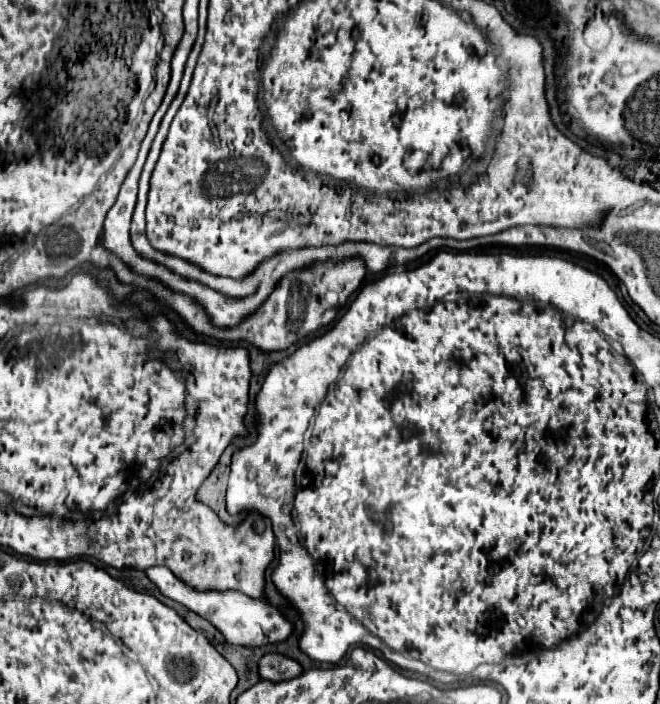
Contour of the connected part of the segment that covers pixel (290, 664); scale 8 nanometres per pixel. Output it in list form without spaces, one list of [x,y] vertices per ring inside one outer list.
[[[265,654],[259,662],[259,674],[261,678],[267,678],[271,682],[283,682],[293,680],[301,676],[303,668],[297,660],[283,656],[283,654]]]

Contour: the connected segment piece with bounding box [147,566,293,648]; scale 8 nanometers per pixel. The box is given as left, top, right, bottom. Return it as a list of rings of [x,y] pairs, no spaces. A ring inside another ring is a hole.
[[[165,566],[149,568],[147,576],[161,590],[163,596],[197,612],[201,618],[211,622],[223,634],[223,638],[233,646],[257,648],[257,646],[277,644],[277,642],[287,640],[293,632],[293,622],[287,620],[275,606],[271,606],[263,600],[249,598],[241,592],[197,592],[197,590],[189,588],[187,584],[183,584],[181,580],[177,580],[177,576],[173,576],[173,572],[169,572],[169,568],[165,568]]]

